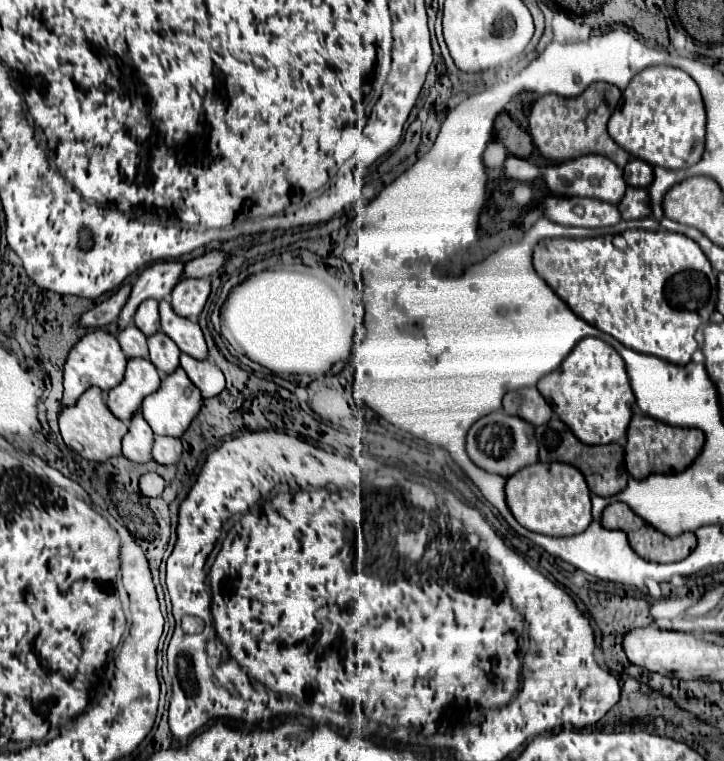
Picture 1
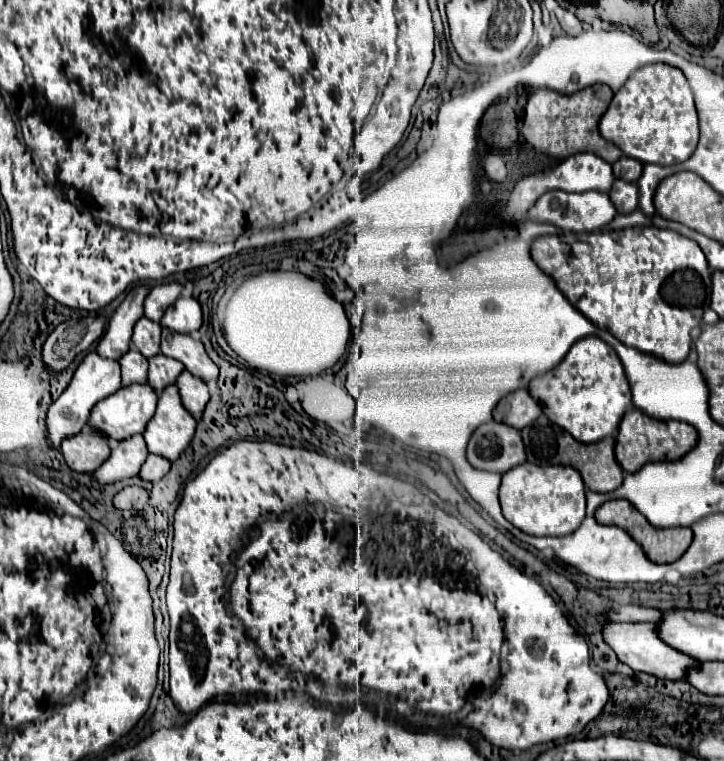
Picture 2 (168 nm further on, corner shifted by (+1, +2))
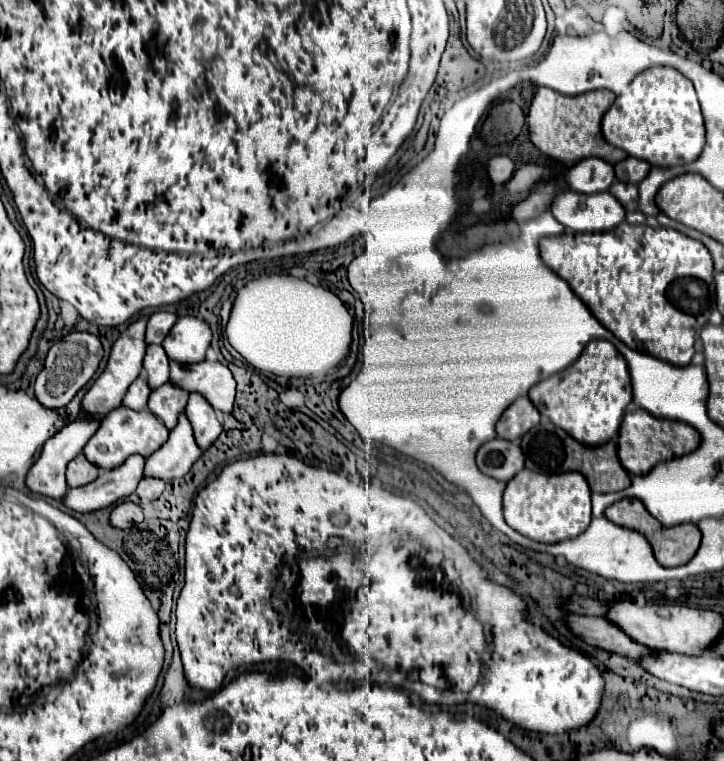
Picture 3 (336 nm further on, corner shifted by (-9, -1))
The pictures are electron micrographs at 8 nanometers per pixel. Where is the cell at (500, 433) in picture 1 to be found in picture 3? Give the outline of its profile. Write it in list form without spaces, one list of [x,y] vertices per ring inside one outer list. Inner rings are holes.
[[[492,439],[486,441],[476,453],[478,469],[494,479],[508,481],[520,469],[524,469],[524,455],[518,443],[506,439]]]

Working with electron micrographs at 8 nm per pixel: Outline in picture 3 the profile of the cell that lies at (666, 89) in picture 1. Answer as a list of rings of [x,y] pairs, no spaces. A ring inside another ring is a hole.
[[[648,67],[638,73],[602,119],[602,135],[610,145],[658,167],[696,161],[706,141],[704,133],[694,85],[672,67]]]

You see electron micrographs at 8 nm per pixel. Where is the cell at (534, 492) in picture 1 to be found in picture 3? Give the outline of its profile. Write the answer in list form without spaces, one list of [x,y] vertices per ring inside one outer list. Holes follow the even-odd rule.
[[[522,469],[506,485],[504,519],[514,531],[520,531],[524,537],[530,537],[540,543],[556,543],[578,537],[592,521],[588,481],[576,471],[544,475]]]

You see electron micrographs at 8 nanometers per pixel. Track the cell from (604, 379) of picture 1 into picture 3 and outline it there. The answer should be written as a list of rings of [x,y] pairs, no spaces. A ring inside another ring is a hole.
[[[604,339],[590,341],[580,357],[564,371],[536,383],[528,391],[534,407],[556,427],[568,431],[584,445],[600,445],[618,435],[624,409],[632,401],[632,387],[626,359]]]

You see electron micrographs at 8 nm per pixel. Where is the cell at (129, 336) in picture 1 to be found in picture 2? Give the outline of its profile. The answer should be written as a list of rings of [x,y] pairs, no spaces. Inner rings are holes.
[[[130,348],[130,352],[126,352],[126,356],[122,356],[120,366],[122,366],[122,384],[124,386],[134,384],[134,382],[146,382],[148,360],[136,348]]]

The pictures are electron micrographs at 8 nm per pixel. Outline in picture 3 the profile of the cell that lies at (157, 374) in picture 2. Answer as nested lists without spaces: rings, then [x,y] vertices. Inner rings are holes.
[[[166,383],[164,387],[150,393],[150,401],[146,409],[152,415],[156,415],[168,427],[168,431],[172,431],[178,423],[178,415],[184,413],[186,399],[188,399],[188,393],[172,387],[172,383]]]

